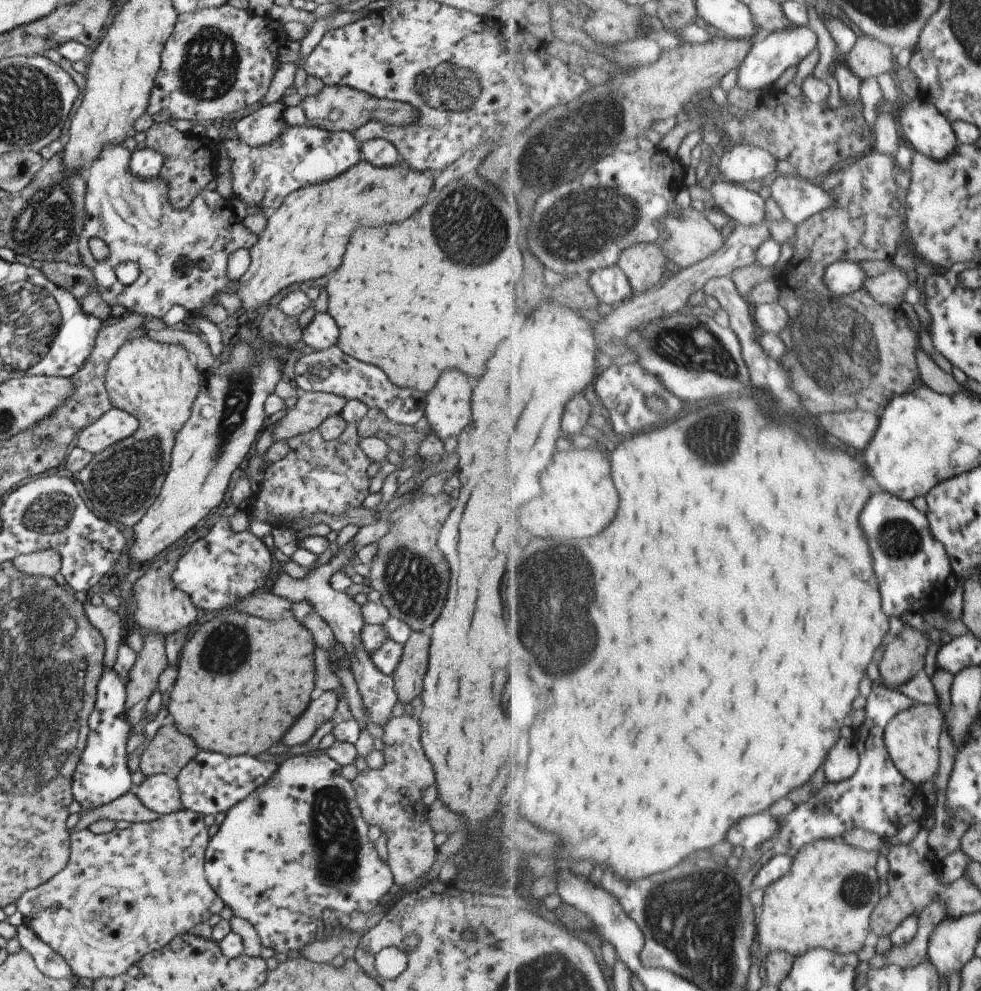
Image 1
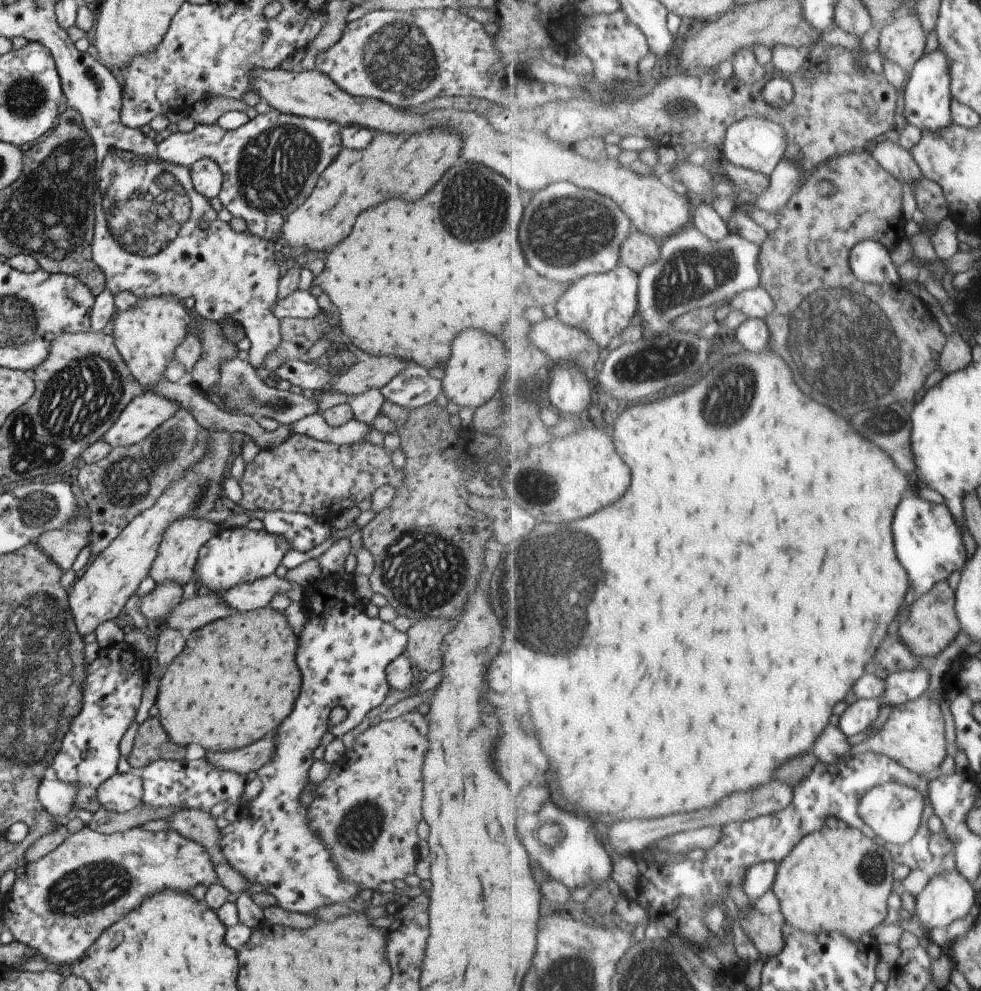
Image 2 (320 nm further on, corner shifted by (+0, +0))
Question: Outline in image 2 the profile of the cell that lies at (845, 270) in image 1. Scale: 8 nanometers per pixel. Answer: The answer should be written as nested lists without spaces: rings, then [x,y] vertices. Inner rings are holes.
[[[865,238],[854,247],[850,266],[861,283],[870,283],[881,288],[900,287],[902,284],[891,250],[873,238]]]

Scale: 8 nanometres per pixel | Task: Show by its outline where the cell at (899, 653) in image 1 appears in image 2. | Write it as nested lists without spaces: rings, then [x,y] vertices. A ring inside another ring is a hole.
[[[941,581],[915,600],[908,618],[899,625],[898,636],[902,637],[903,644],[907,644],[915,656],[935,658],[962,631],[962,624],[956,611],[956,590],[949,586],[949,582]]]

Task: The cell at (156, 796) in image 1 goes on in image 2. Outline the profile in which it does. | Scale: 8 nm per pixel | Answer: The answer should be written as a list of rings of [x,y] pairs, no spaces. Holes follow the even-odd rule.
[[[132,771],[115,774],[107,778],[97,791],[100,810],[115,813],[128,813],[141,804],[143,786],[141,778]]]

